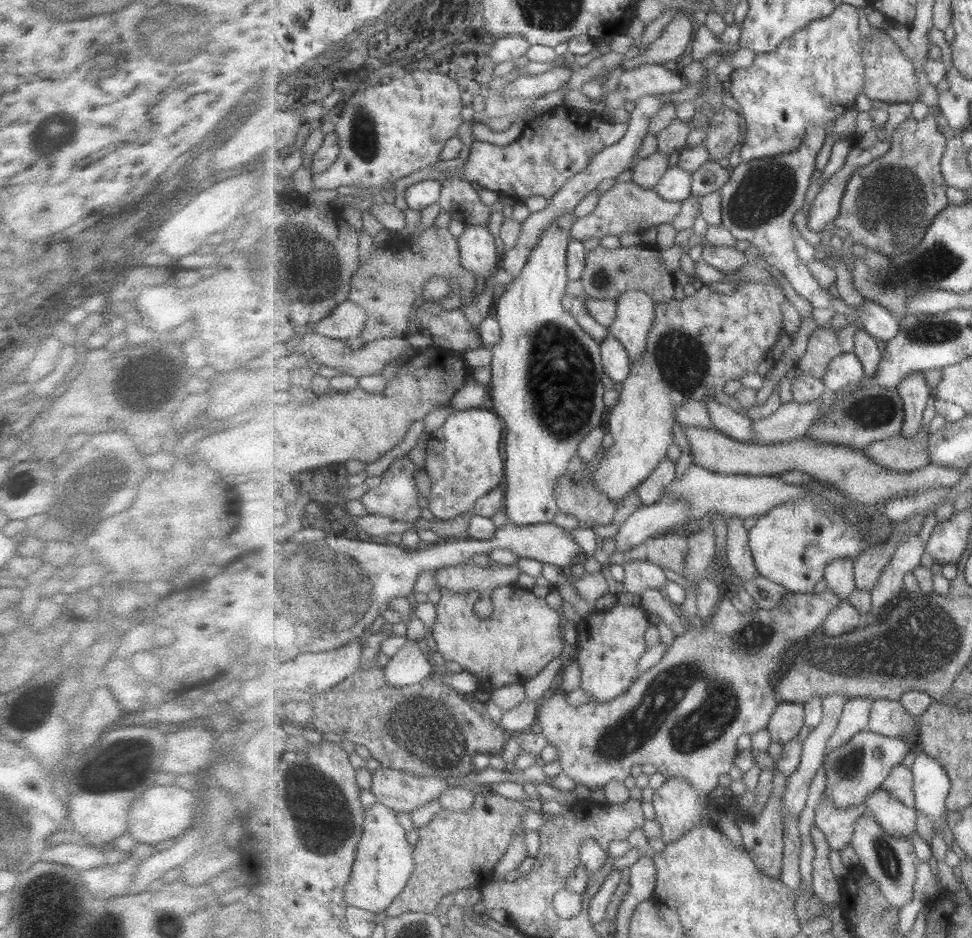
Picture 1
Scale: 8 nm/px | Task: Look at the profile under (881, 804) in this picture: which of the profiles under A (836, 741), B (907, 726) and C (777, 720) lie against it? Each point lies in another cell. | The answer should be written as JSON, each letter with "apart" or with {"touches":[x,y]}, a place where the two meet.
{"A":"apart","B":"apart","C":"apart"}

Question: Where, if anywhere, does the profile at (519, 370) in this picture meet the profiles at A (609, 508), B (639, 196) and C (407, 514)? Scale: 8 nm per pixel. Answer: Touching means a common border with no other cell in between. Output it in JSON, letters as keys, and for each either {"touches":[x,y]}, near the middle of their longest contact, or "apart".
{"A":{"touches":[558,481]},"B":{"touches":[571,229]},"C":"apart"}

